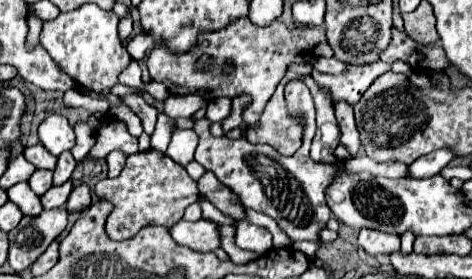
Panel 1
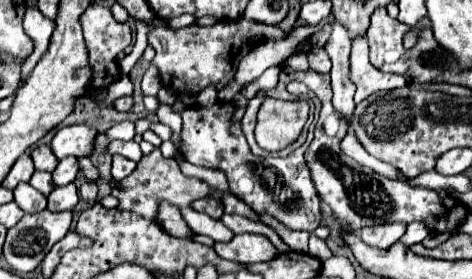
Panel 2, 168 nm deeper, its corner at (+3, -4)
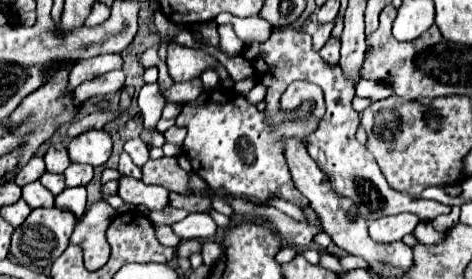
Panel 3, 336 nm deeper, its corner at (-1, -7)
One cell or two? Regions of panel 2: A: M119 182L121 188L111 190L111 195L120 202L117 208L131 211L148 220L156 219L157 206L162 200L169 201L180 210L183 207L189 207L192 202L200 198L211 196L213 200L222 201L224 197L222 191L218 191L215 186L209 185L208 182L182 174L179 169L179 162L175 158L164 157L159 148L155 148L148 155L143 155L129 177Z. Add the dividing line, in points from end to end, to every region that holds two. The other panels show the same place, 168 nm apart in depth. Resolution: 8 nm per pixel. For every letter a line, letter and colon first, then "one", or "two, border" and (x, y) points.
A: one

